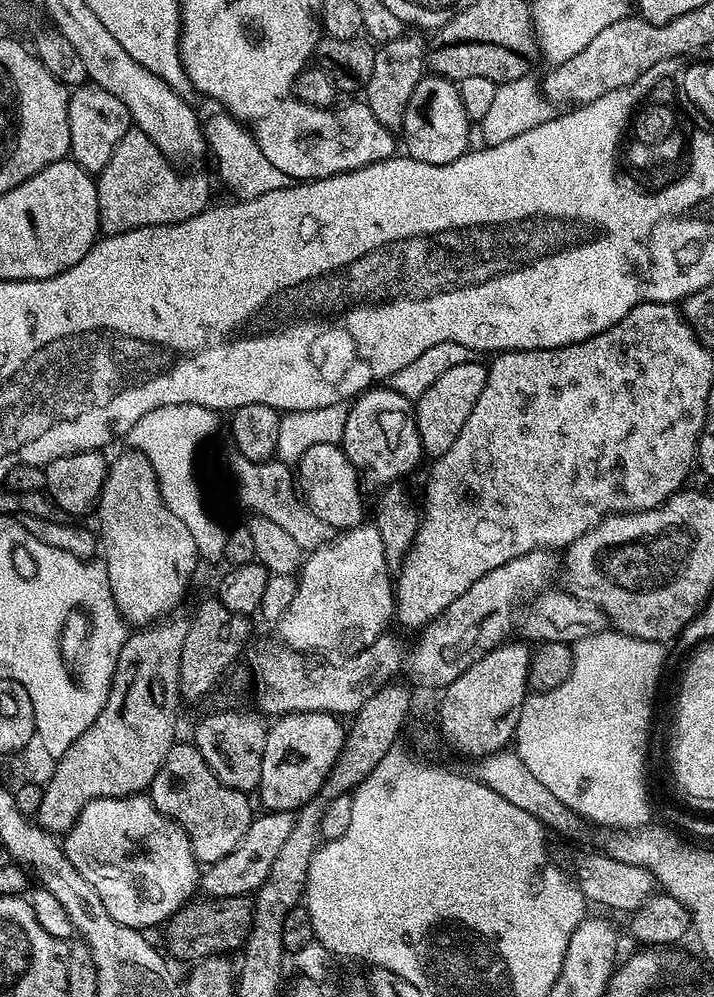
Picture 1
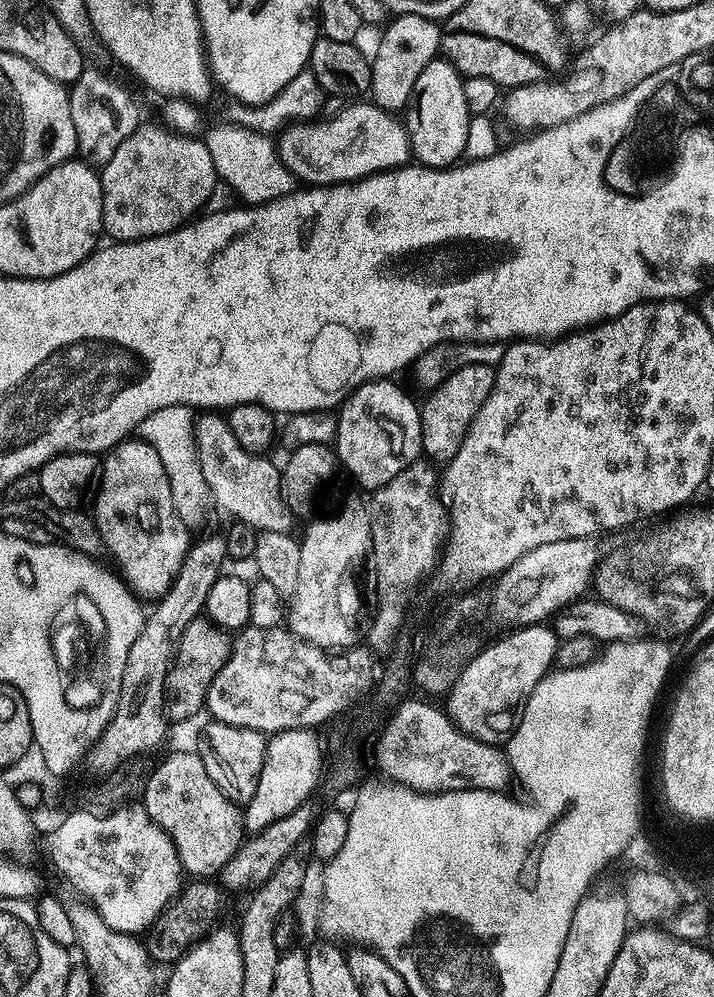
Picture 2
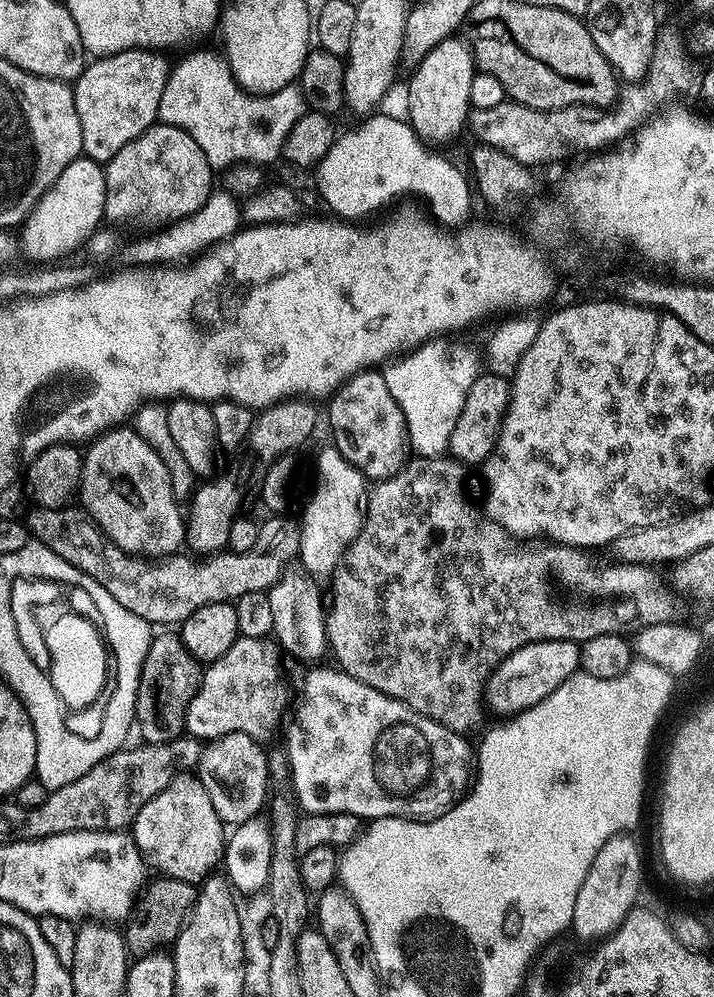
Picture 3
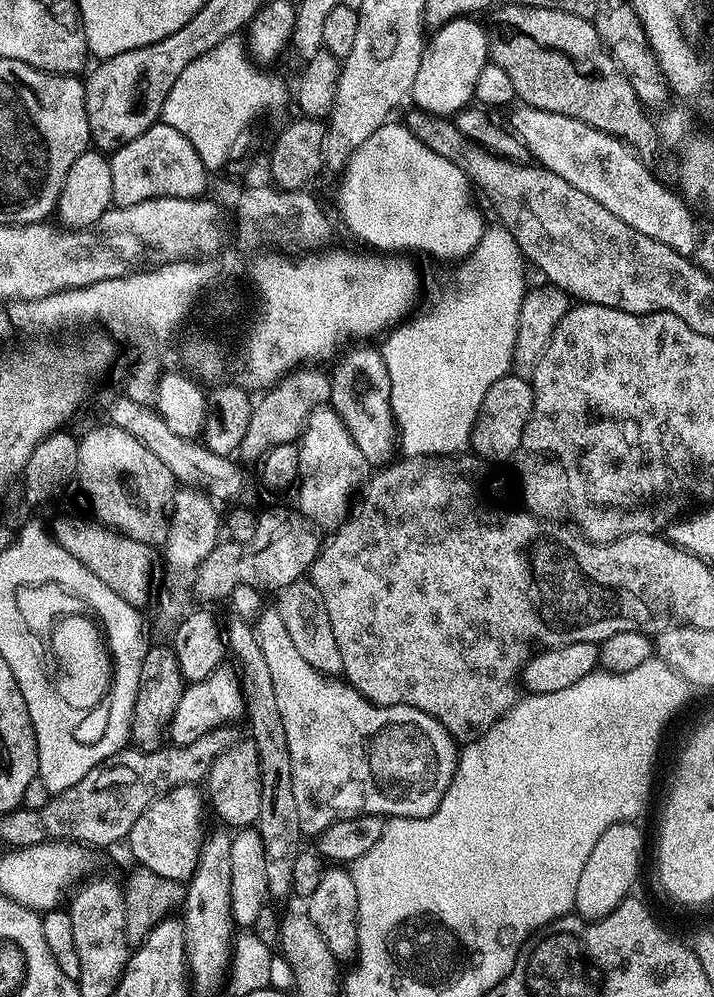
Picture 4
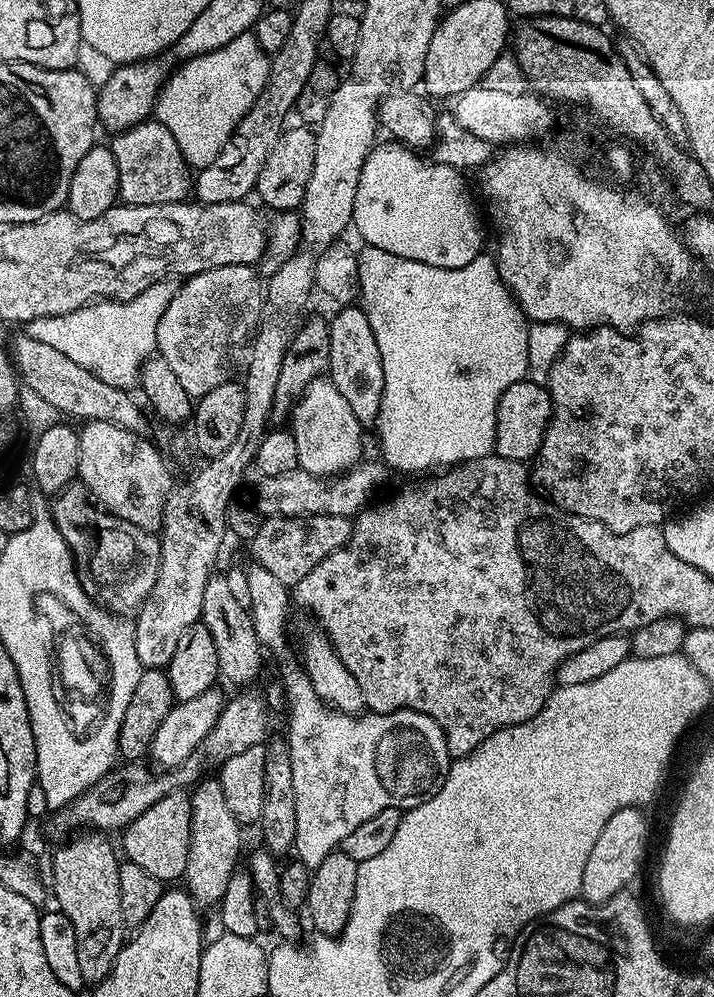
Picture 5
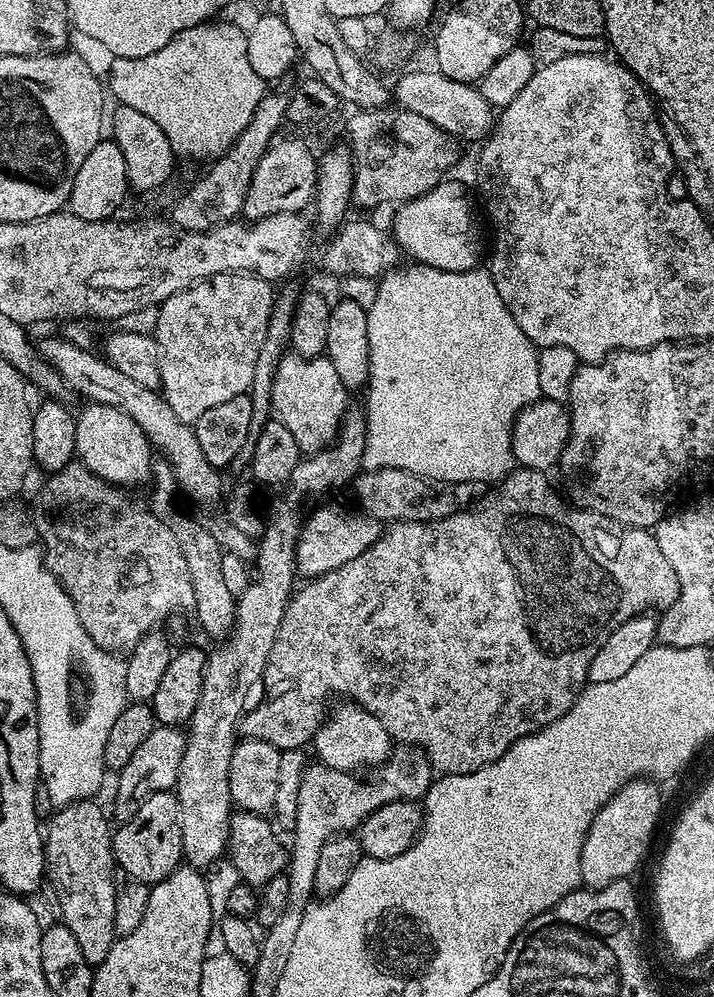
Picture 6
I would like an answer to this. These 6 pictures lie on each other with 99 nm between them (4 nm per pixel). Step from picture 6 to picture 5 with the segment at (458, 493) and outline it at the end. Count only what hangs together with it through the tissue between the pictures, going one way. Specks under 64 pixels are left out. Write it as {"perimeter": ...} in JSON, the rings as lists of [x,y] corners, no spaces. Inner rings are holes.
{"perimeter":[[[361,461],[354,468],[348,469],[339,476],[326,479],[310,475],[308,471],[297,468],[286,474],[262,474],[255,466],[243,470],[243,476],[252,492],[252,505],[263,517],[270,516],[347,516],[355,517],[356,513],[367,507],[373,499],[372,494],[390,475],[387,467],[381,462]]]}

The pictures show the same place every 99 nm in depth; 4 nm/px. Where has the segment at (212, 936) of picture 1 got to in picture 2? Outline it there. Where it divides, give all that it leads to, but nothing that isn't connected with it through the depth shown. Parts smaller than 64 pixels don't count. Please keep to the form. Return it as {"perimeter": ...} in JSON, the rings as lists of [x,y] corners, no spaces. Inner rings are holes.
{"perimeter":[[[208,878],[193,879],[181,887],[171,904],[164,907],[164,912],[146,933],[146,947],[153,961],[160,963],[161,960],[162,963],[168,964],[167,966],[175,965],[193,944],[208,935],[217,923],[216,915],[220,912],[220,892],[222,893],[221,885],[212,883],[216,882]]]}

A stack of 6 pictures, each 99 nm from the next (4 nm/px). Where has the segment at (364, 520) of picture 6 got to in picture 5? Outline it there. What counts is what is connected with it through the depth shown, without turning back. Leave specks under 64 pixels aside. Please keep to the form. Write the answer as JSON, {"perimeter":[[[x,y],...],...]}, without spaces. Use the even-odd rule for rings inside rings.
{"perimeter":[[[270,516],[261,523],[258,534],[250,542],[252,560],[260,564],[278,582],[295,586],[322,558],[343,548],[352,536],[352,520],[347,516]]]}

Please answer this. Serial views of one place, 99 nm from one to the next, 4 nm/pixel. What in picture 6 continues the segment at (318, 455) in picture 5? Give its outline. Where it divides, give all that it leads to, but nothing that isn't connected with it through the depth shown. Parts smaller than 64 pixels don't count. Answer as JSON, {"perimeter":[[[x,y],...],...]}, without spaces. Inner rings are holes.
{"perimeter":[[[285,354],[280,359],[274,374],[274,386],[272,387],[272,410],[278,417],[281,424],[294,434],[294,442],[298,442],[301,453],[315,454],[323,452],[325,448],[332,447],[336,443],[340,429],[346,419],[348,408],[349,389],[344,387],[342,378],[338,378],[338,370],[324,356],[298,356]]]}

